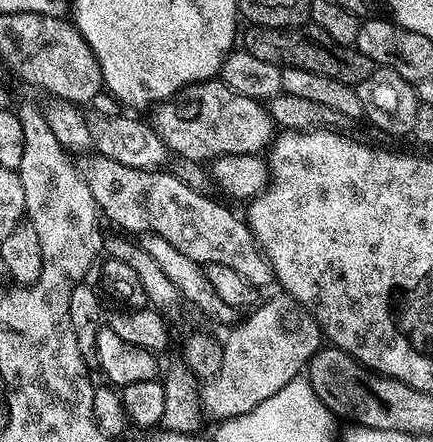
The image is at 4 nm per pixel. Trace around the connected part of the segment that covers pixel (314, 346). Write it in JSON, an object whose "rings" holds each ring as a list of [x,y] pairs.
{"rings":[[[279,291],[276,294],[276,297],[271,297],[268,301],[260,300],[246,314],[248,317],[234,326],[236,329],[228,335],[227,341],[222,342],[221,371],[217,371],[217,375],[206,381],[199,394],[202,416],[212,417],[215,423],[228,421],[237,415],[245,415],[245,411],[253,411],[253,407],[265,403],[269,395],[277,395],[277,391],[281,391],[285,383],[300,376],[311,356],[324,344],[323,330],[315,322],[315,316],[287,293]]]}

